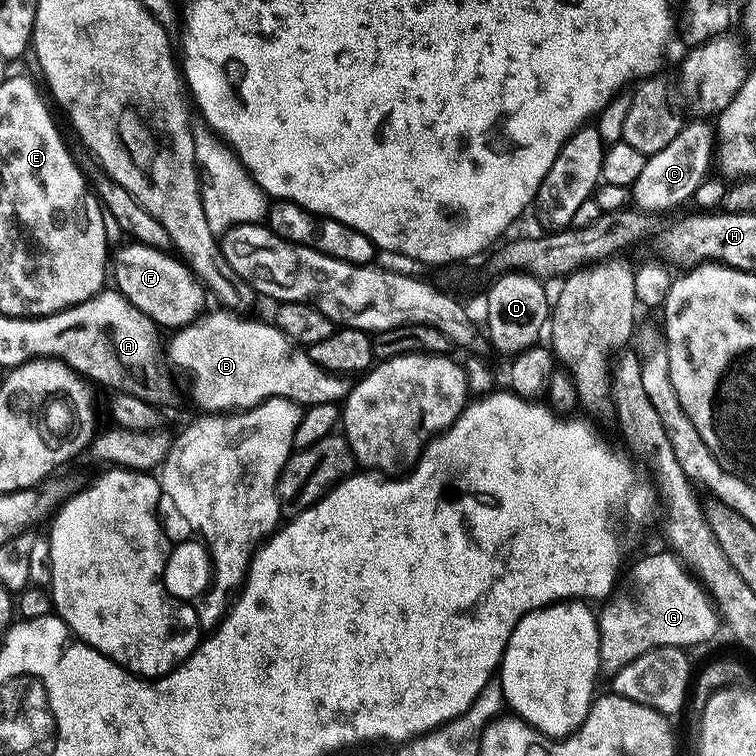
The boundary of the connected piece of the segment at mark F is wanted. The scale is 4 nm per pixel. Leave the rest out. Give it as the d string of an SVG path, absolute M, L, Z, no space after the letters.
M128 242L128 245L117 256L115 253L114 272L115 268L115 291L122 293L134 306L138 306L138 310L142 310L142 314L146 314L146 318L150 318L161 329L184 328L187 324L193 324L199 320L205 311L206 289L204 285L192 273L191 268L171 251Z

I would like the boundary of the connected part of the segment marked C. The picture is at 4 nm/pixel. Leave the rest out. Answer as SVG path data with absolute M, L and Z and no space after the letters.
M693 119L693 124L685 123L681 127L680 133L670 142L670 146L662 146L654 155L647 157L642 166L642 174L632 183L630 189L630 200L640 212L651 214L650 212L668 212L671 208L676 208L679 204L688 204L692 195L698 190L698 186L709 175L708 166L711 167L714 158L714 128L711 123L703 119Z

